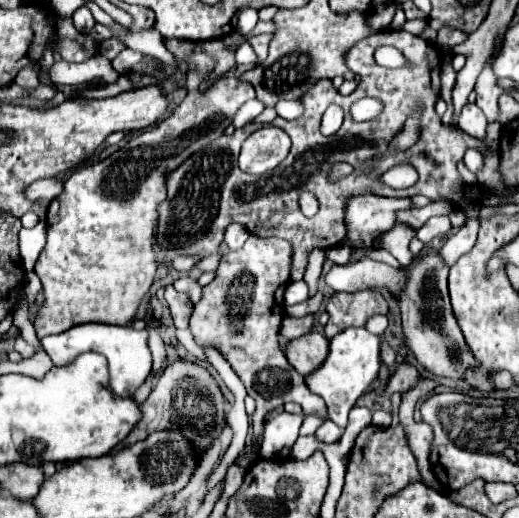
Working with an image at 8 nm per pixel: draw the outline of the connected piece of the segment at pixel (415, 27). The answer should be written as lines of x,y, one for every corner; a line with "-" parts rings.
414,18
414,20
406,20
406,24
400,30
408,30
410,34
422,34
428,28
428,22
424,18

